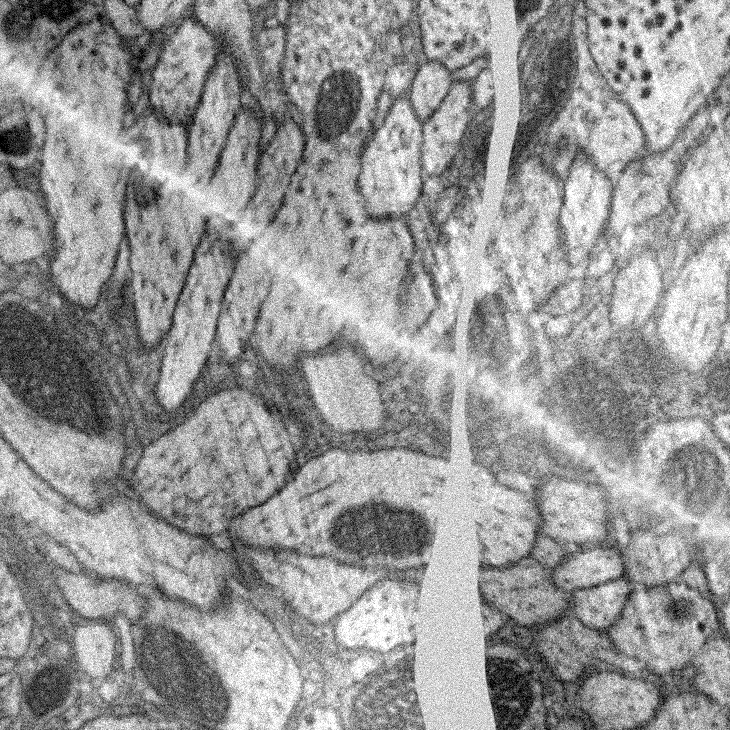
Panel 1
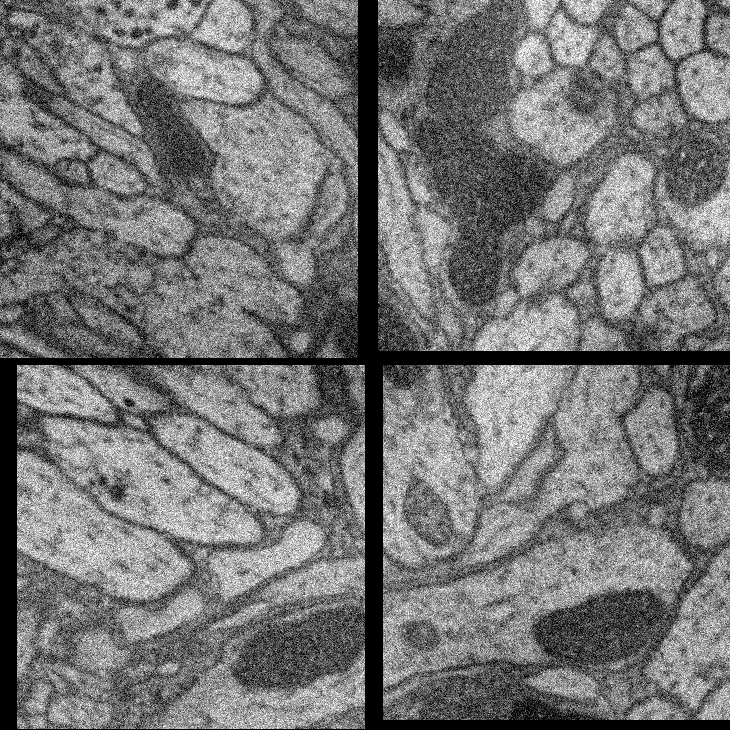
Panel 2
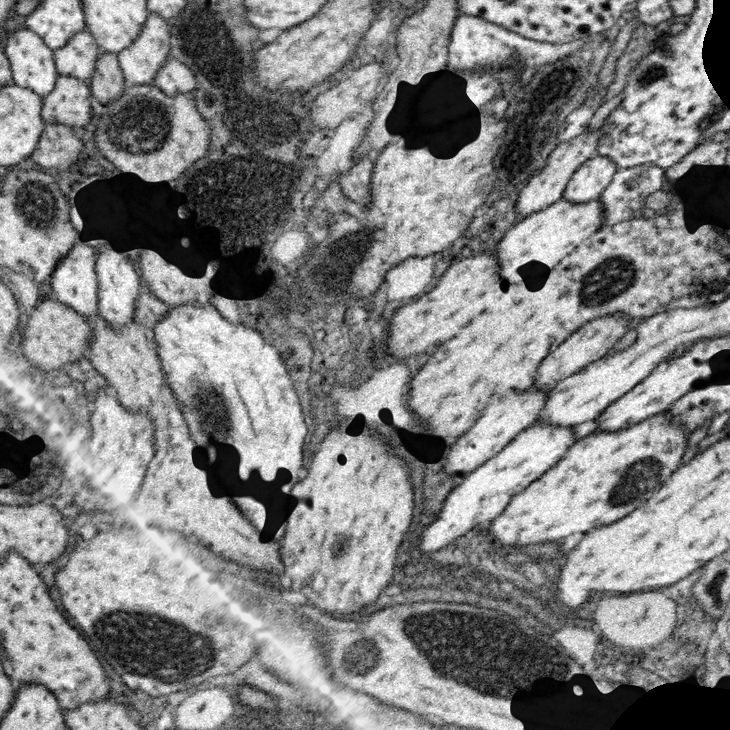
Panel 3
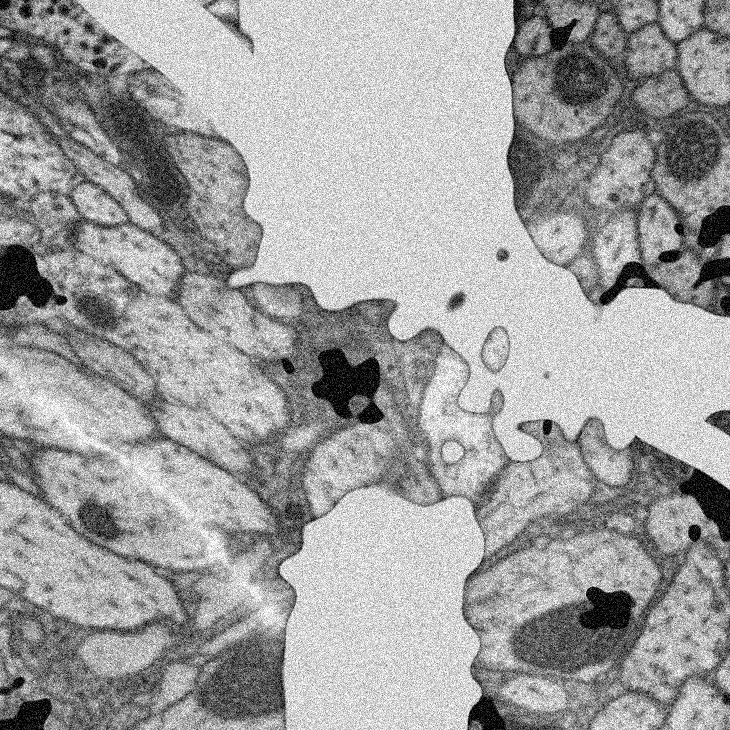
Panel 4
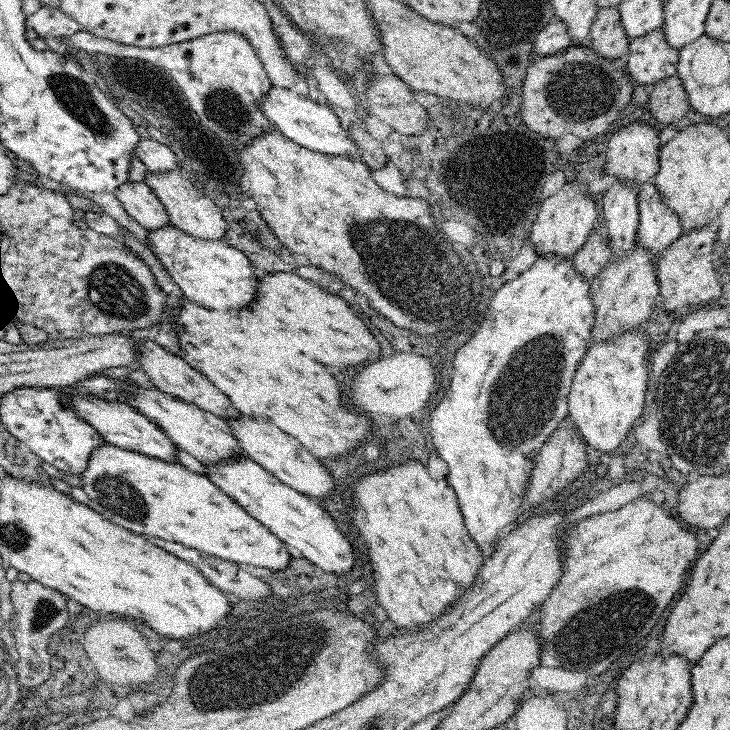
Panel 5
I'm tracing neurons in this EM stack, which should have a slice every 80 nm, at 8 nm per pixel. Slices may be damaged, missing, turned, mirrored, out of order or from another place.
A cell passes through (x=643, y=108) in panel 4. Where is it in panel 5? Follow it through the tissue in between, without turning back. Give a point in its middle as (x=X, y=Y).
(x=667, y=102)

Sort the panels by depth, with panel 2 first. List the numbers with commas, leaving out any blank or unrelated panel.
2, 4, 3, 1, 5

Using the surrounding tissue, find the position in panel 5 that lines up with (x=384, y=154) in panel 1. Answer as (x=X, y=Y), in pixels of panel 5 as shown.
(x=182, y=263)

